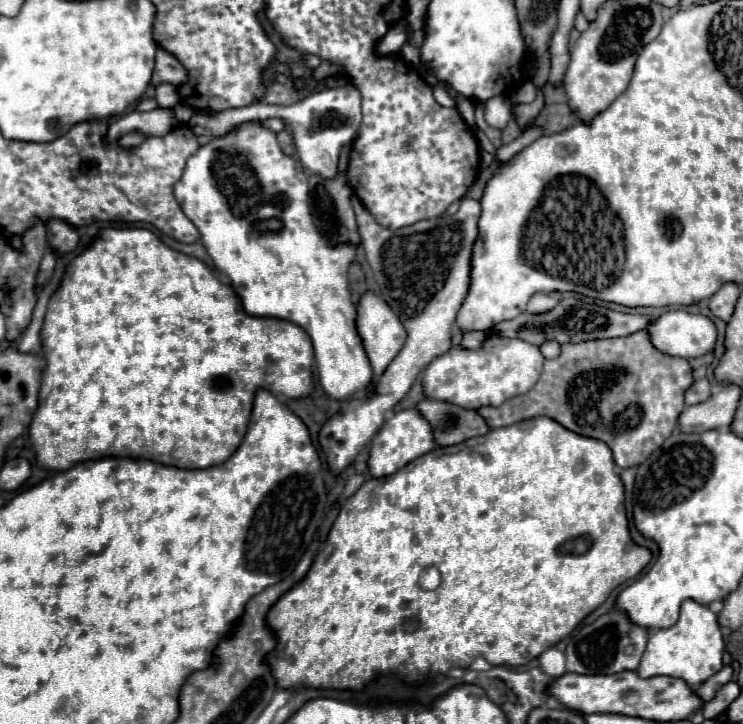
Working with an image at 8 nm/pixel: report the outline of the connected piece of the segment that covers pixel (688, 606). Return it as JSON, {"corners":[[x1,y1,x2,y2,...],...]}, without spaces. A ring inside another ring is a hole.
{"corners":[[686,600,682,604,680,618,674,626,660,628,658,632,650,634,648,646,644,650,638,668,638,676,642,678,672,676,684,678,690,686,698,686,722,668,722,654,724,654,724,640,720,626,716,622,716,614,710,612,708,606,698,604,696,600]]}

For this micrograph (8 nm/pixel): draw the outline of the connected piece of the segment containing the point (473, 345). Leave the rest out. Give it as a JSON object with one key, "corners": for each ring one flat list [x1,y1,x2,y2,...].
{"corners":[[472,330,472,332,464,332,462,334,462,346,464,348,470,348,470,350,476,350,476,348,480,348,482,346,482,342,484,342,484,338,486,338,486,334,488,332,480,332,480,330]]}

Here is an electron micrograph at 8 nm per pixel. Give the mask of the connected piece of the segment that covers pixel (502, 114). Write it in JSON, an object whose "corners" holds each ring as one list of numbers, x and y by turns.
{"corners":[[496,96,492,100,488,100,486,108,484,108,484,116,486,116,486,122,492,126,492,128,506,128,506,124,512,120,512,112,510,112,510,104,504,96]]}

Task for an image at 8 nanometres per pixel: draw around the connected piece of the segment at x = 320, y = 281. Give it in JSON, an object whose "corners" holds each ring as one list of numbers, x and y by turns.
{"corners":[[246,122,238,132,228,132,202,146,186,162,184,174,174,186,174,196,182,212,200,230,202,244,214,266,230,276,232,288,244,302,244,310,252,316,288,320,306,330,314,346,322,390,330,398,346,400,372,384,372,368,356,330,356,306,352,304,346,278,356,254,352,250,332,250,320,238,310,214,308,176,296,160,280,150,276,134,256,122]]}

